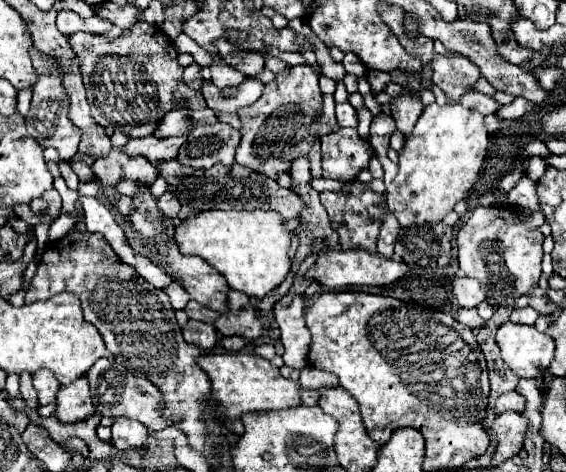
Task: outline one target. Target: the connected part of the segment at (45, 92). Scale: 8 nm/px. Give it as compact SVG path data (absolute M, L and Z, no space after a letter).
M30 49L30 57L34 63L34 71L38 75L34 87L32 87L32 105L30 111L26 115L26 127L28 133L38 141L38 145L42 147L54 147L60 155L60 159L70 161L70 157L76 155L82 131L68 119L68 111L70 111L70 97L66 95L64 89L64 81L62 81L62 69L58 69L58 63L52 55L46 55L38 49Z

